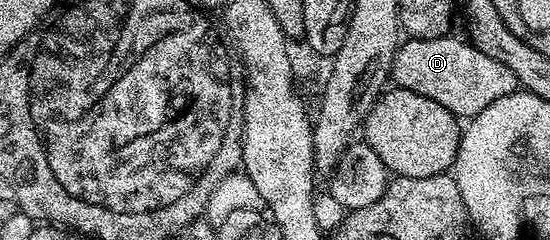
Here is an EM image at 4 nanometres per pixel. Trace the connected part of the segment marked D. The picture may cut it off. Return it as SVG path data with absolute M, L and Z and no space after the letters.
M455 36L406 40L393 57L391 81L398 89L415 91L423 99L435 99L439 107L447 107L458 119L471 119L483 107L491 107L495 99L518 92L519 84L510 68L483 55L468 40L460 41Z

